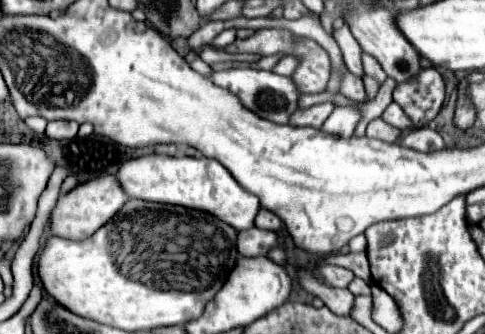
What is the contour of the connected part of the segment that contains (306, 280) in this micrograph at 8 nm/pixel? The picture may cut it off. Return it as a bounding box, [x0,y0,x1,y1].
[300,271,354,315]

